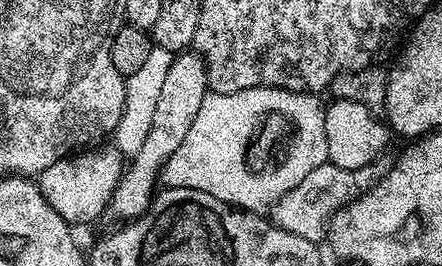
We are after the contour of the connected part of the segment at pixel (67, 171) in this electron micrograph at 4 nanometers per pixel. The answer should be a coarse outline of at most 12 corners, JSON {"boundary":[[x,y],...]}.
{"boundary":[[113,147],[47,165],[39,186],[70,225],[104,216],[121,180]]}

